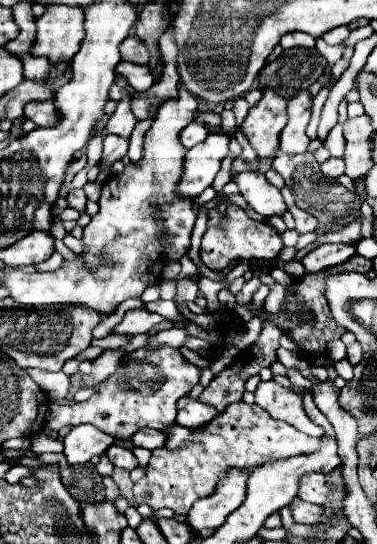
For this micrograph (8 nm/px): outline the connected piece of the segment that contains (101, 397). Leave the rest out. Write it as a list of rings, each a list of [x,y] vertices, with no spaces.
[[[160,347],[160,349],[138,349],[126,353],[120,361],[120,367],[98,391],[84,403],[72,405],[50,405],[46,427],[62,429],[90,423],[100,431],[112,435],[114,439],[130,439],[138,429],[166,429],[176,423],[176,403],[180,397],[188,395],[190,389],[198,383],[200,369],[188,363],[178,349]]]

